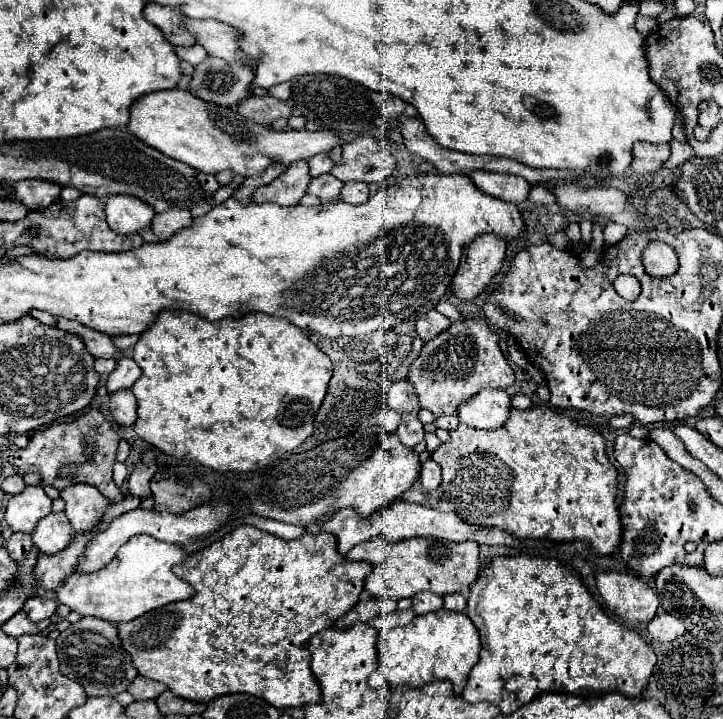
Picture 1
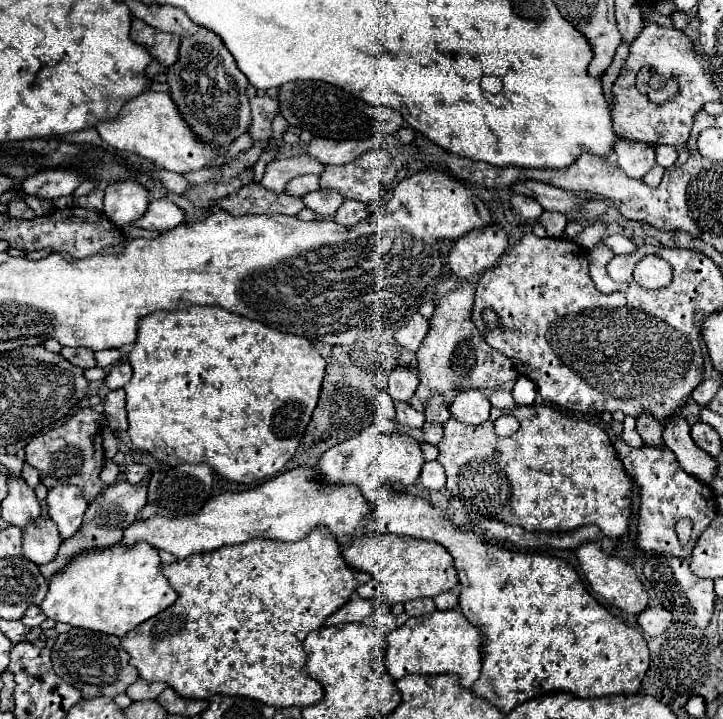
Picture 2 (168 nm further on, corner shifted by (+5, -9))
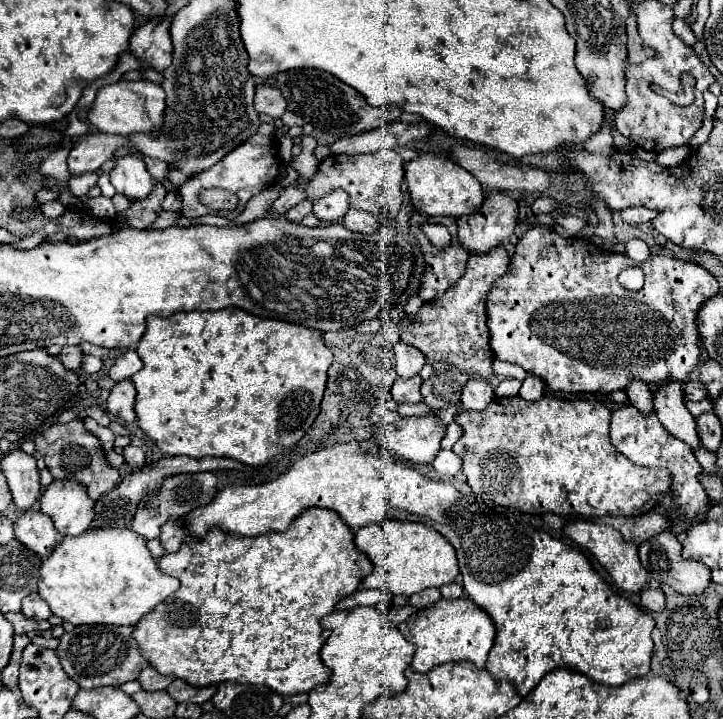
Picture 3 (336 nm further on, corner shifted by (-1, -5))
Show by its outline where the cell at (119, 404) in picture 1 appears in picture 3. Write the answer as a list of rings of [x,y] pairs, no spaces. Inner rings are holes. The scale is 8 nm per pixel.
[[[120,381],[110,389],[110,397],[108,397],[108,411],[124,423],[132,423],[136,421],[136,411],[134,411],[134,399],[136,399],[136,389],[134,383],[128,381]]]

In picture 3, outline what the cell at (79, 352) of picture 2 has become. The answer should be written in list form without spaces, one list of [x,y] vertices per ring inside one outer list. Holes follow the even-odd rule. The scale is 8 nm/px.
[[[74,345],[74,347],[64,347],[64,349],[60,351],[58,359],[60,359],[66,367],[70,367],[72,371],[78,371],[80,365],[82,365],[84,353],[82,353],[82,349],[80,349],[78,345]]]

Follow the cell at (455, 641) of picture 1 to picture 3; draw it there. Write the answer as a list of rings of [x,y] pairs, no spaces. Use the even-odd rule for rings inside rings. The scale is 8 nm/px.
[[[466,597],[452,599],[452,601],[440,599],[426,609],[418,609],[410,619],[400,623],[398,629],[410,643],[416,645],[410,667],[418,673],[426,673],[432,667],[448,661],[470,661],[478,669],[484,669],[488,651],[492,649],[496,637],[492,619]]]

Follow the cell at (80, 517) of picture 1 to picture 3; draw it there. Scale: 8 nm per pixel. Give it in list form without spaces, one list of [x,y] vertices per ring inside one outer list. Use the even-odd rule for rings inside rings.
[[[52,481],[40,497],[42,513],[50,515],[60,535],[82,535],[94,519],[94,501],[78,481]]]

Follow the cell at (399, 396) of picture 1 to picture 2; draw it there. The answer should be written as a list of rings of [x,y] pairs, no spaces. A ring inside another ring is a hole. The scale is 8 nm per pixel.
[[[398,365],[390,377],[388,377],[388,395],[398,401],[410,401],[418,387],[418,375],[416,369],[410,369],[408,365]]]

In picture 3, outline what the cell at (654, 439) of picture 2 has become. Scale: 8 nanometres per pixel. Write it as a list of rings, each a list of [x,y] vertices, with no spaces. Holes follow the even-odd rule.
[[[632,381],[628,387],[626,387],[626,395],[630,399],[630,403],[642,411],[644,415],[648,413],[654,413],[654,397],[652,397],[652,389],[642,383],[642,381]]]

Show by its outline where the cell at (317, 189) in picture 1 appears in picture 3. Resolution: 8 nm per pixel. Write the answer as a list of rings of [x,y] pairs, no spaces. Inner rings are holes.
[[[332,191],[328,195],[324,195],[322,199],[316,199],[314,201],[314,215],[320,219],[320,221],[338,221],[346,215],[348,211],[348,195],[346,191]]]

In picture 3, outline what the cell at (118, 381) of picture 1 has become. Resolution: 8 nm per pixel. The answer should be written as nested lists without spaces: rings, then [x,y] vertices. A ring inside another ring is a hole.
[[[128,349],[124,355],[116,357],[112,369],[110,369],[110,377],[114,381],[122,381],[122,379],[130,379],[136,371],[142,369],[142,361],[138,357],[138,353],[134,349]]]

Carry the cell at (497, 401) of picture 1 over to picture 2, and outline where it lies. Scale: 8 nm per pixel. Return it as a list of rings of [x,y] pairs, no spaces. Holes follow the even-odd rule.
[[[478,389],[460,391],[460,395],[456,395],[456,399],[452,401],[450,411],[454,419],[466,425],[480,425],[490,417],[490,401]]]

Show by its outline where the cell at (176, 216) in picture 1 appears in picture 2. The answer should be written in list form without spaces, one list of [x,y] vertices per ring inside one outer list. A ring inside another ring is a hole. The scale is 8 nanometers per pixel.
[[[158,199],[150,203],[148,211],[134,225],[142,229],[156,229],[162,233],[174,229],[182,221],[184,221],[184,213],[170,199]]]

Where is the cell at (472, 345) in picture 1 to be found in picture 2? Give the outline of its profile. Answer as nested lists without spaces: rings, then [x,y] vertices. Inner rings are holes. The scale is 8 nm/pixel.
[[[460,283],[454,291],[438,301],[434,315],[430,317],[428,335],[418,349],[420,385],[416,393],[422,403],[426,403],[426,397],[430,397],[434,391],[442,393],[448,403],[452,403],[460,385],[470,385],[474,389],[496,389],[518,377],[508,359],[492,349],[472,323],[474,291],[476,283]]]

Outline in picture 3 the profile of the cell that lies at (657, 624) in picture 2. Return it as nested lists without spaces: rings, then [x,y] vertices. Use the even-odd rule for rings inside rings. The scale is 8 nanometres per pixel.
[[[648,587],[646,591],[642,591],[640,599],[642,599],[642,607],[650,613],[660,613],[666,609],[666,599],[664,599],[664,593],[660,589]]]

